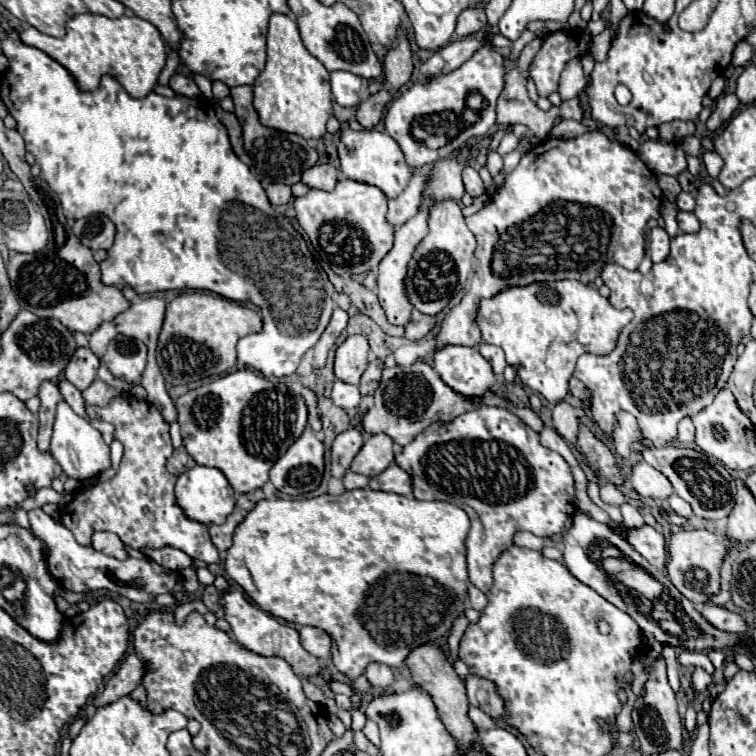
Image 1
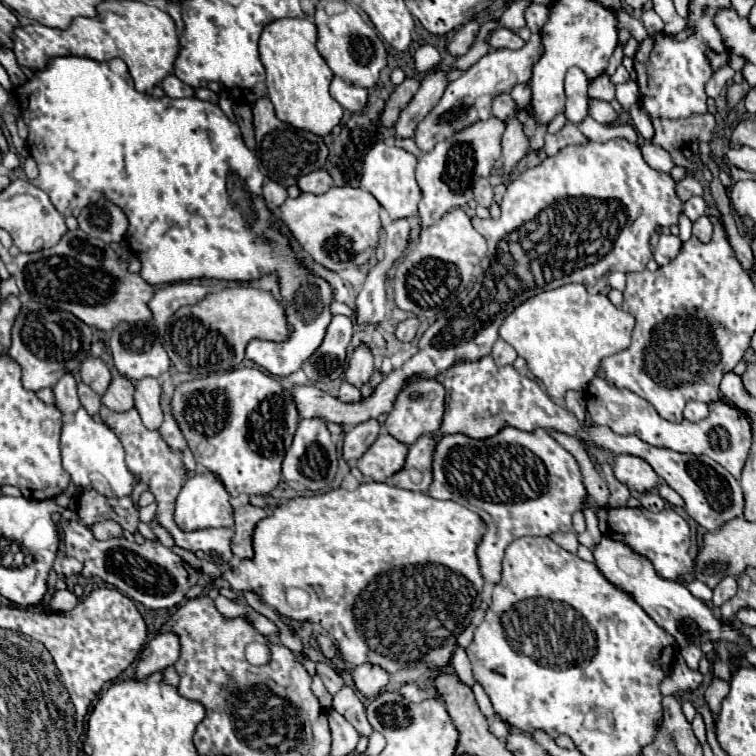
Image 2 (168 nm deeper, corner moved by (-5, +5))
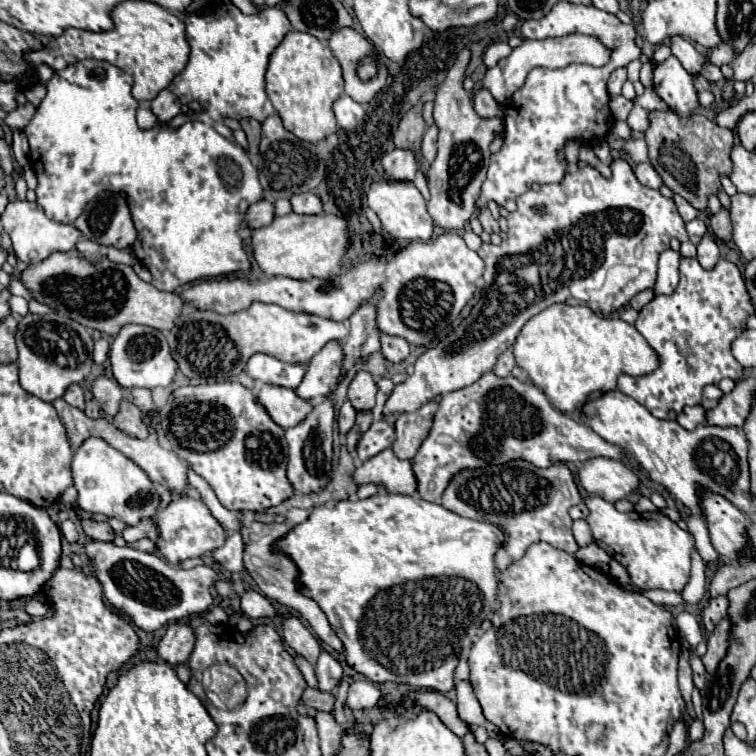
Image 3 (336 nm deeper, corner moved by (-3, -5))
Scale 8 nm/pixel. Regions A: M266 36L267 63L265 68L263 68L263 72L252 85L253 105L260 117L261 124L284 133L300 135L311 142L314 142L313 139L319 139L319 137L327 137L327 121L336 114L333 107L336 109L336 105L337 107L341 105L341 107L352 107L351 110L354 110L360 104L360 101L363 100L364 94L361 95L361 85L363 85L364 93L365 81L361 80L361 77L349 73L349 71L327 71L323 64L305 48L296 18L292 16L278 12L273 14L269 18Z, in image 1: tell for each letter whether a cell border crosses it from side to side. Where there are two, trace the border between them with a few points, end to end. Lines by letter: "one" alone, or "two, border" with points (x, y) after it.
A: two, border (330, 72), (329, 88), (331, 99), (335, 105)

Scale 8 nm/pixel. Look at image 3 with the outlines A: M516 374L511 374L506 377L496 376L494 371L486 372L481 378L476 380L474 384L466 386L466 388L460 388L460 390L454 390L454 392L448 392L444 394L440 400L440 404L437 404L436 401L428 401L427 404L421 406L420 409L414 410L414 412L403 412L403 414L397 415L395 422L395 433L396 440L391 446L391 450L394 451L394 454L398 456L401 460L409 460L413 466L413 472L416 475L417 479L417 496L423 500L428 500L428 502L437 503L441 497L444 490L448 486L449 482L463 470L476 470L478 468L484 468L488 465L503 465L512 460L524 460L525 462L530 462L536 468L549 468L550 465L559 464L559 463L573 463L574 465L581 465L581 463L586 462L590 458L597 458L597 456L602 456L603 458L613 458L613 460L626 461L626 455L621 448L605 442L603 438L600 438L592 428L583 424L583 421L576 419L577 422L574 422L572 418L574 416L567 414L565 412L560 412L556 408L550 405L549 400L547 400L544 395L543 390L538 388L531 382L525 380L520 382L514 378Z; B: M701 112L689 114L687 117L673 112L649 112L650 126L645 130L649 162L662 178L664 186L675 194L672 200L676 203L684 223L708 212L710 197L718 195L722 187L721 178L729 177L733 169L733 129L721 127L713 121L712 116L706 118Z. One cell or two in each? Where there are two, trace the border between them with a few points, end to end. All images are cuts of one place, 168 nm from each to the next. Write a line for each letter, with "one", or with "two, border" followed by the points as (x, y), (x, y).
A: two, border (439, 404), (433, 415), (431, 427), (411, 460)
B: two, border (675, 195), (677, 193), (701, 212)

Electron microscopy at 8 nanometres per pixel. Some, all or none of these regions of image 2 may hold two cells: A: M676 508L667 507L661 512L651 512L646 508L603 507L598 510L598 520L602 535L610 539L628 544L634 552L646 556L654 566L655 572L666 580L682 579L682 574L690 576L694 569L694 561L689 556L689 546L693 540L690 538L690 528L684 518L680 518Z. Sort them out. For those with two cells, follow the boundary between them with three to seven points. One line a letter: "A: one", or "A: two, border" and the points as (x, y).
A: one

